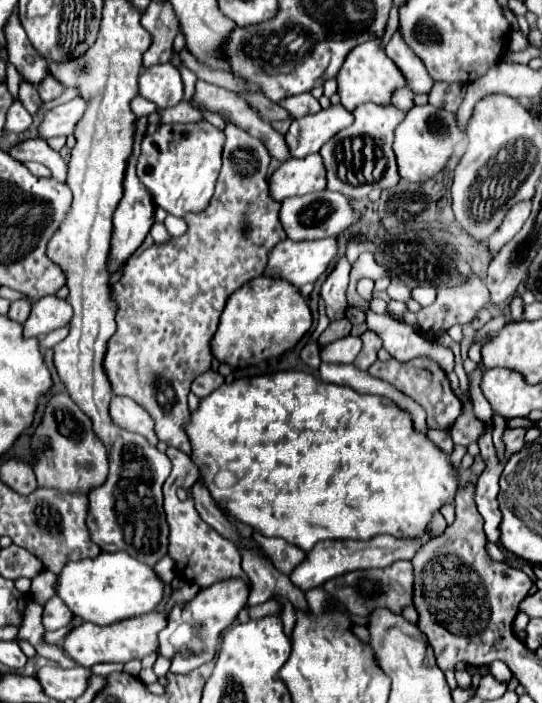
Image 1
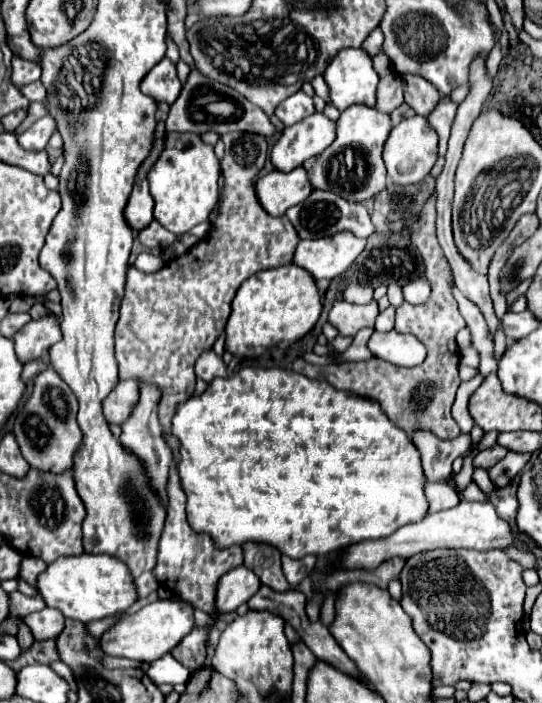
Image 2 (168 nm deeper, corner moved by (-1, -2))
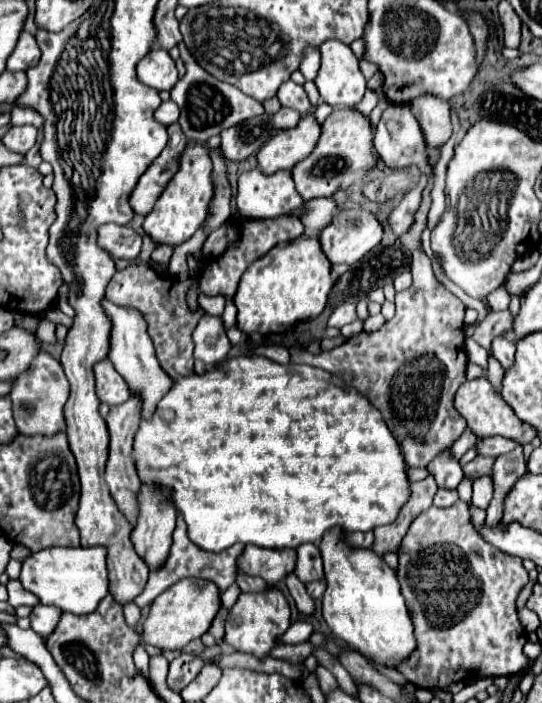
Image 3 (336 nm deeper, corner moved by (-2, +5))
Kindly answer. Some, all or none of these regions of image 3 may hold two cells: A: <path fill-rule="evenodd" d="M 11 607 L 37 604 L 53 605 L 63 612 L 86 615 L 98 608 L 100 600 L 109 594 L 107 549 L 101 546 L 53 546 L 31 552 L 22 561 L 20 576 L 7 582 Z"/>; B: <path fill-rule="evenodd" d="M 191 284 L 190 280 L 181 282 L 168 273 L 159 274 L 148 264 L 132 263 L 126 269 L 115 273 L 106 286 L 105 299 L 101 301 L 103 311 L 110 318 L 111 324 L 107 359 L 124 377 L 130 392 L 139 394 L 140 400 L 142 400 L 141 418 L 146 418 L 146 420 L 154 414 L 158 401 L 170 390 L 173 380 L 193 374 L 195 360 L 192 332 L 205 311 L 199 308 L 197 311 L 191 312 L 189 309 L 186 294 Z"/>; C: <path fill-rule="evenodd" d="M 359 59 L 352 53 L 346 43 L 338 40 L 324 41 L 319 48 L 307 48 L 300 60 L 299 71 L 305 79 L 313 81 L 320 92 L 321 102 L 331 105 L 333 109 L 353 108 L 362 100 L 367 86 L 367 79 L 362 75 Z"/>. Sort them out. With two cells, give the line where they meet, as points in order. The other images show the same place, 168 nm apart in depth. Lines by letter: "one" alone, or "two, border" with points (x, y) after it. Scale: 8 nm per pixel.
A: two, border (18, 578), (19, 582), (38, 599), (39, 603)
B: two, border (105, 298), (124, 307), (136, 308), (142, 314), (155, 358), (173, 379)
C: two, border (319, 48), (320, 63), (313, 81)

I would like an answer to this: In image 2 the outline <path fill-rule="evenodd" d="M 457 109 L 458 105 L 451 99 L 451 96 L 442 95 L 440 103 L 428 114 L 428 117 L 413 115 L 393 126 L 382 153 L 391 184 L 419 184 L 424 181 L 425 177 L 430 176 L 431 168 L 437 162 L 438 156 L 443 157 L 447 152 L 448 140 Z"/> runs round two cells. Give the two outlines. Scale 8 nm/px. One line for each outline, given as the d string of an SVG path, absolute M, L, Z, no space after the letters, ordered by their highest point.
M442 95L436 109L428 114L427 121L439 136L438 156L443 157L447 152L448 140L457 109L458 105L451 99L451 96Z
M413 115L394 125L385 142L382 156L387 167L389 182L394 185L414 185L430 176L431 168L437 162L439 136L429 125L427 117Z

